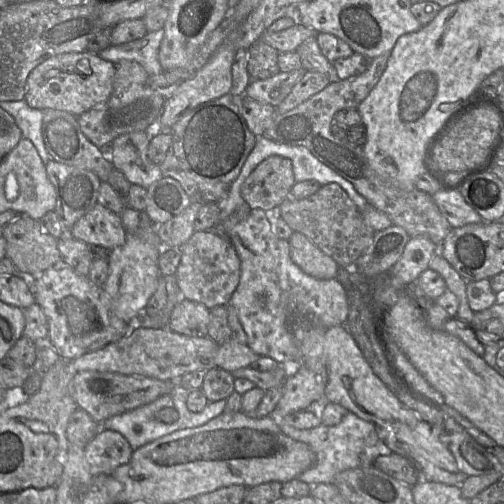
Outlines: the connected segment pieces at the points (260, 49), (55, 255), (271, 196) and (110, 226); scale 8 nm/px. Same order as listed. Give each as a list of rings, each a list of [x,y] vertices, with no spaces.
[[[257,40],[248,48],[247,69],[252,79],[264,80],[279,73],[279,51],[262,40]]]
[[[22,216],[1,228],[6,240],[6,257],[16,269],[32,275],[61,264],[58,240],[38,220]]]
[[[272,155],[259,163],[245,179],[241,195],[250,208],[269,211],[290,196],[295,182],[291,160]]]
[[[96,204],[80,218],[71,228],[70,234],[88,245],[99,245],[109,250],[122,246],[127,236],[120,215],[101,204]]]

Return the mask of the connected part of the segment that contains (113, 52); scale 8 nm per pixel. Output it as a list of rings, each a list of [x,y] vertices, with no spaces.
[[[164,29],[147,32],[140,39],[120,45],[111,44],[98,55],[104,60],[117,64],[122,60],[138,62],[149,76],[163,71],[158,59],[158,51],[164,38]]]

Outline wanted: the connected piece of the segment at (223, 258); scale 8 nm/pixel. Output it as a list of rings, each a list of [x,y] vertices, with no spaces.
[[[220,230],[195,231],[179,251],[181,260],[175,280],[183,297],[210,309],[228,305],[241,275],[241,262],[230,239]]]

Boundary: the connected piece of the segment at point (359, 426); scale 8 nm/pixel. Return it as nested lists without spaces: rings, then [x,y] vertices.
[[[348,411],[341,422],[335,426],[320,424],[315,428],[297,429],[284,422],[274,419],[282,432],[290,438],[307,444],[315,454],[315,462],[298,476],[302,482],[313,486],[318,483],[333,483],[335,476],[348,469],[372,466],[375,458],[392,454],[391,449],[377,435],[372,422],[359,418]]]

